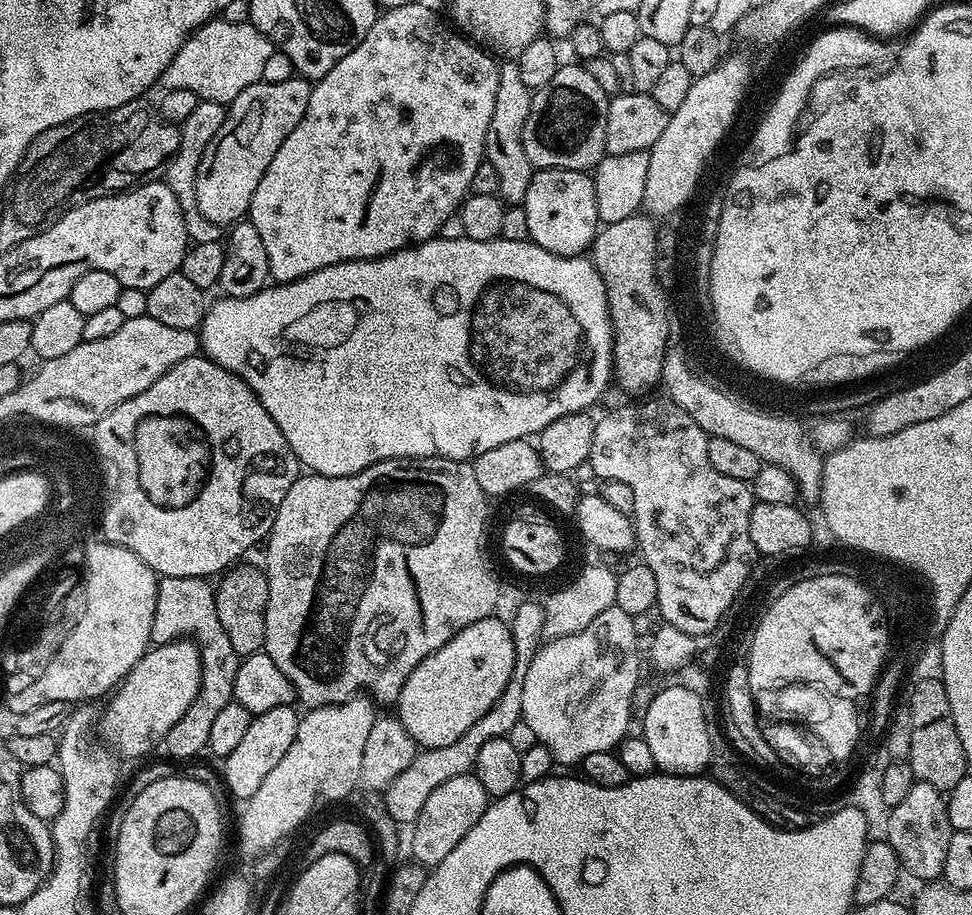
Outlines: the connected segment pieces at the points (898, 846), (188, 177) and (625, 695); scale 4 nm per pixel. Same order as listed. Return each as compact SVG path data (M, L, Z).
M918 782L910 786L910 794L888 810L888 844L898 854L903 871L923 882L936 882L943 877L952 833L945 793L929 784Z
M200 99L198 106L194 106L193 112L178 125L180 145L162 173L163 183L167 184L168 189L174 194L174 198L178 198L178 206L182 210L184 225L192 244L214 242L220 240L222 236L221 225L210 222L210 218L206 218L206 214L202 214L202 210L198 210L196 183L198 182L198 162L202 162L202 154L206 154L206 146L210 146L214 134L218 134L218 130L222 130L225 111L225 105Z
M613 606L602 611L580 633L549 639L536 653L524 679L522 724L536 735L533 737L539 743L552 751L553 761L557 765L579 765L586 754L598 754L598 750L611 752L629 735L628 722L633 719L631 696L642 680L642 656L636 652L635 642L632 616Z

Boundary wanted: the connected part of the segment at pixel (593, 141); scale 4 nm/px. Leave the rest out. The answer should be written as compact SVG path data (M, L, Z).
M565 63L546 82L546 86L535 89L532 94L530 118L522 134L526 146L526 158L530 158L533 169L565 168L588 172L606 154L606 110L610 96L579 63Z

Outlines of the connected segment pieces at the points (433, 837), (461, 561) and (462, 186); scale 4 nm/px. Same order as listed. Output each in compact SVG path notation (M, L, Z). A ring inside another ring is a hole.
M475 774L442 782L442 786L438 786L438 790L434 790L434 794L430 794L430 798L422 806L422 814L418 814L411 859L425 869L435 868L438 862L442 862L442 858L446 858L446 854L450 854L450 850L454 850L454 846L458 846L458 842L462 842L462 838L466 838L466 834L470 834L470 830L474 830L478 818L482 818L489 803L490 798L486 790L482 790L482 782L478 782Z
M417 456L402 460L383 460L377 464L366 466L366 470L358 470L358 474L350 474L349 476L301 474L296 477L296 481L290 486L290 490L286 490L286 498L282 498L282 506L278 506L278 514L274 518L274 526L269 530L266 537L268 549L264 552L262 567L268 577L268 601L266 602L266 638L264 639L263 651L267 652L270 658L274 658L278 670L282 670L282 674L286 674L286 678L290 678L290 682L296 688L297 701L301 705L304 703L305 709L311 710L331 704L344 704L351 696L363 693L365 690L377 705L395 705L396 699L400 696L400 688L406 682L406 678L410 678L413 670L427 656L434 654L434 650L446 646L446 642L450 642L450 638L454 638L454 634L458 634L466 626L495 613L501 581L496 580L495 574L488 569L488 552L484 549L484 531L488 528L488 504L490 504L489 497L485 496L482 486L478 486L478 478L474 478L471 463L466 460L446 460L443 456Z
M420 2L381 11L366 38L362 38L362 42L358 42L358 46L354 46L354 50L350 50L350 54L346 54L346 58L342 58L330 74L312 84L310 106L306 106L302 122L298 122L298 126L290 130L286 142L278 146L278 154L274 154L270 166L266 166L266 174L262 174L262 182L258 182L258 190L254 190L254 198L248 207L247 219L252 221L254 230L258 230L262 238L268 259L268 275L275 283L289 284L306 274L314 274L314 270L322 270L338 262L373 260L407 248L409 244L421 244L424 240L439 237L442 222L458 212L460 201L469 195L474 170L478 170L478 166L486 160L484 143L486 130L490 130L490 118L494 115L500 64L497 57L445 24L436 17L434 9Z

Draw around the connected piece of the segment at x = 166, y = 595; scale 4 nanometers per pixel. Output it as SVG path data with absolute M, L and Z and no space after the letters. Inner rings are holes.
M161 576L158 579L158 594L154 602L154 626L150 626L150 638L152 644L169 644L175 640L191 638L196 641L200 651L200 661L202 662L202 678L200 679L200 689L190 702L190 710L170 726L170 734L166 734L162 741L162 749L168 756L173 756L176 760L188 760L191 756L196 756L201 751L207 749L210 729L218 713L227 704L233 703L234 694L234 674L238 674L238 666L242 659L234 646L230 643L230 638L226 635L226 630L222 630L222 622L218 622L218 610L216 609L216 589L205 577L202 576Z

